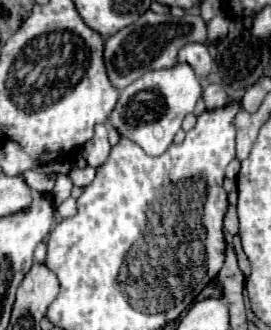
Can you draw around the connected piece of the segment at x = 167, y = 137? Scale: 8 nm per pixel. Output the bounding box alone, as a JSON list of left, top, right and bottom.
[108,63,200,155]

